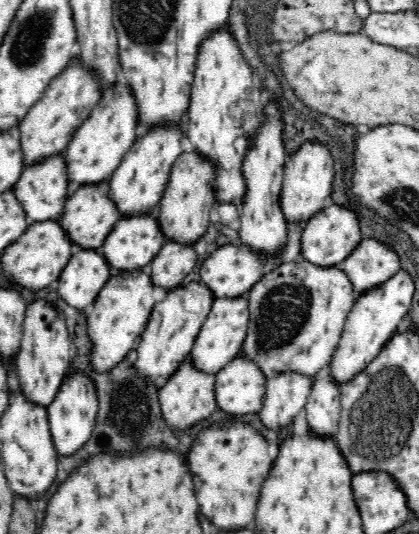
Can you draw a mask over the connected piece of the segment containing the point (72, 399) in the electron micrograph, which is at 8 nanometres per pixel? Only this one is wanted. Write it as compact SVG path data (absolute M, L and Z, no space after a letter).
M69 370L63 383L62 391L50 406L47 407L52 445L56 448L56 453L60 457L74 457L90 439L94 427L96 427L96 417L98 417L98 402L96 390L92 387L92 382L88 378Z

